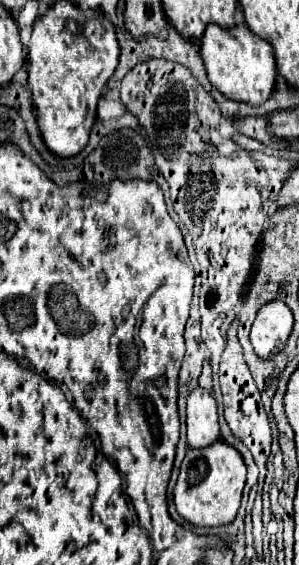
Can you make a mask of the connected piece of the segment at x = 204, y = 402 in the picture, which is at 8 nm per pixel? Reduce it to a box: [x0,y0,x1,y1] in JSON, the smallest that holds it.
[187,388,217,448]

